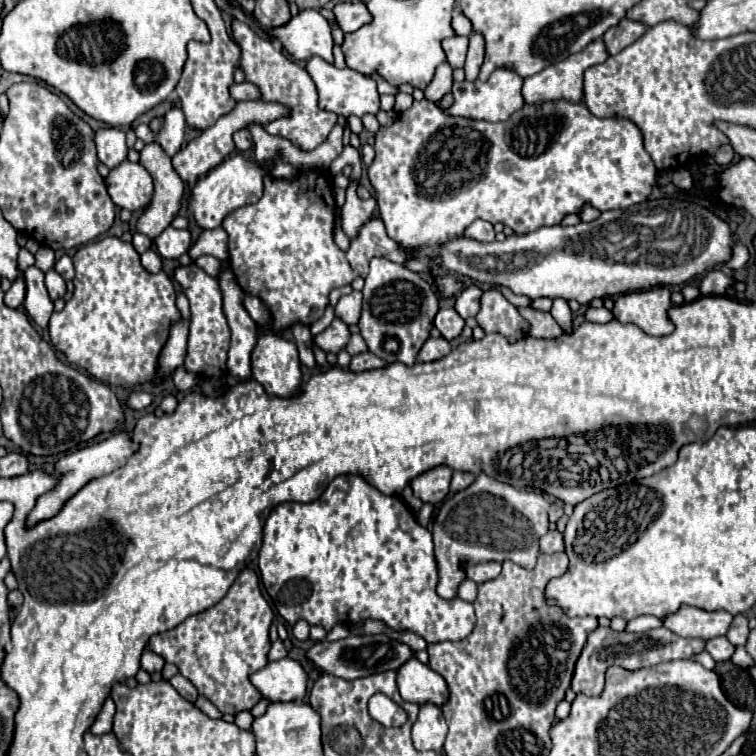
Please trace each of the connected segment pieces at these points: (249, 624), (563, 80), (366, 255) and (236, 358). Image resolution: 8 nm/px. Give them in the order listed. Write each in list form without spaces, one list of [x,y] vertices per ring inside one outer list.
[[[244,568],[216,606],[190,616],[174,630],[152,636],[148,646],[166,662],[176,664],[180,674],[196,686],[198,694],[206,696],[222,714],[238,714],[252,710],[262,700],[262,694],[250,682],[250,674],[268,664],[268,650],[272,646],[268,628],[272,618],[274,614],[262,596],[258,574],[252,568]]]
[[[602,38],[590,42],[582,52],[576,52],[576,54],[570,54],[568,58],[556,62],[556,64],[550,64],[546,66],[542,72],[530,76],[524,80],[524,86],[522,86],[522,94],[524,94],[524,100],[528,104],[536,104],[536,102],[548,102],[548,100],[560,100],[560,98],[568,98],[572,102],[580,102],[582,96],[584,96],[584,86],[582,86],[582,76],[584,76],[584,70],[594,66],[594,64],[600,64],[608,58],[608,50],[606,50],[606,44]]]
[[[374,218],[374,220],[368,220],[362,230],[360,230],[360,236],[356,240],[352,240],[350,248],[348,248],[348,262],[352,266],[352,270],[366,278],[368,274],[368,262],[374,258],[374,256],[384,256],[396,264],[404,264],[408,266],[410,270],[420,270],[416,260],[406,260],[406,254],[404,254],[404,248],[394,242],[388,234],[386,234],[386,228],[382,224],[380,218]]]
[[[222,262],[222,274],[218,280],[224,294],[224,310],[226,310],[228,326],[232,330],[232,342],[228,350],[228,374],[232,374],[238,380],[248,380],[252,376],[250,354],[252,348],[256,346],[258,326],[242,304],[242,290],[240,286],[236,286],[228,262]]]

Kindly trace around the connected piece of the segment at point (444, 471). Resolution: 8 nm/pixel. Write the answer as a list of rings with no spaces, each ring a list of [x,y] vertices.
[[[436,466],[420,476],[416,476],[410,486],[414,490],[414,494],[422,500],[422,502],[432,502],[438,504],[442,502],[448,492],[450,492],[450,480],[452,480],[452,468],[448,466]]]

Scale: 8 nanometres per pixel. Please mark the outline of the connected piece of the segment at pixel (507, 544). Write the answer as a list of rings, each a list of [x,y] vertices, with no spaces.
[[[478,474],[476,482],[444,500],[434,518],[434,550],[440,570],[438,594],[442,598],[454,598],[458,584],[466,578],[460,564],[466,562],[504,562],[512,560],[518,566],[532,570],[540,554],[538,540],[548,532],[550,504],[542,494],[518,490],[510,484],[498,482],[486,474]]]

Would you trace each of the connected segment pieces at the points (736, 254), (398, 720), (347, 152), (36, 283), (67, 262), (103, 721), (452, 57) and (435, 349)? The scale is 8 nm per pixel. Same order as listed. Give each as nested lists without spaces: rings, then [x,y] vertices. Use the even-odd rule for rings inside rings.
[[[738,244],[738,246],[734,248],[734,252],[732,252],[732,258],[730,258],[728,266],[730,266],[732,270],[738,270],[738,268],[742,268],[748,260],[750,260],[750,252],[748,252],[748,248],[742,246],[742,244]]]
[[[372,696],[370,714],[376,722],[384,722],[384,726],[402,726],[406,722],[404,710],[400,710],[400,706],[388,696]]]
[[[344,146],[342,154],[340,154],[338,158],[344,158],[344,162],[348,162],[348,164],[352,166],[352,174],[348,176],[348,182],[350,182],[350,184],[358,182],[358,178],[360,178],[360,166],[362,166],[360,152],[358,152],[358,150],[354,150],[352,146]]]
[[[30,266],[24,272],[24,282],[26,282],[26,298],[24,298],[24,308],[28,316],[40,326],[46,328],[50,314],[54,312],[54,304],[48,298],[48,290],[44,286],[44,272],[38,270],[36,266]]]
[[[64,254],[64,256],[56,262],[54,270],[56,270],[64,280],[72,280],[72,278],[74,278],[74,264],[72,264],[72,258],[70,258],[68,254]]]
[[[106,698],[102,710],[92,724],[90,731],[95,735],[101,735],[112,731],[114,718],[114,702],[112,698]]]
[[[452,36],[446,38],[442,42],[444,52],[446,52],[446,60],[452,68],[462,68],[464,60],[466,60],[466,52],[468,52],[468,38],[466,36]]]
[[[428,338],[418,354],[418,362],[434,362],[450,354],[450,344],[444,338]]]

